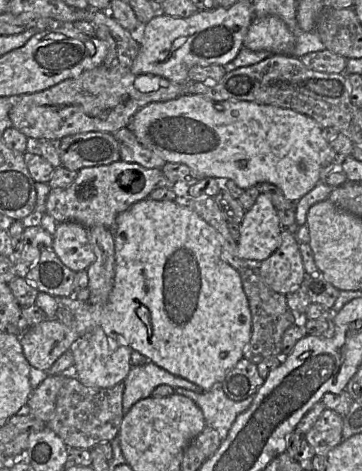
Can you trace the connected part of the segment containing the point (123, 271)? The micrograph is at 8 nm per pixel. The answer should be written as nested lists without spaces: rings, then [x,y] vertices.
[[[146,198],[117,216],[112,233],[115,243],[115,277],[114,286],[107,301],[103,304],[92,304],[89,301],[79,301],[72,296],[56,298],[60,307],[69,309],[75,315],[76,332],[83,336],[95,328],[102,328],[114,338],[121,335],[133,350],[143,354],[162,369],[200,386],[204,391],[212,389],[243,358],[243,350],[250,340],[252,331],[251,311],[243,290],[241,275],[223,258],[217,231],[192,209],[181,204],[178,198],[176,201],[156,201]]]

